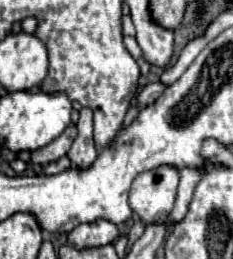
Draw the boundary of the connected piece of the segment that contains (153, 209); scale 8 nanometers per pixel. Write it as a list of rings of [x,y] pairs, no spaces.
[[[156,167],[138,175],[130,189],[130,209],[144,225],[162,225],[174,207],[178,189],[178,171],[174,167]]]

